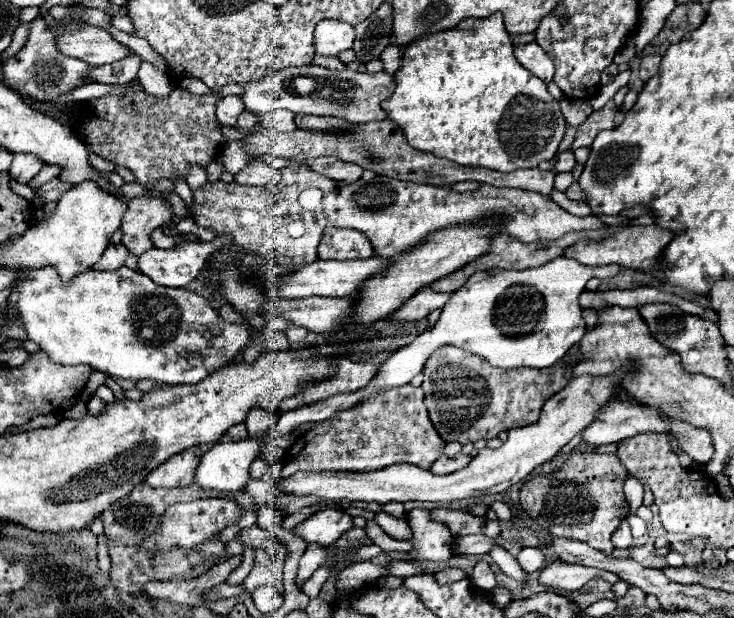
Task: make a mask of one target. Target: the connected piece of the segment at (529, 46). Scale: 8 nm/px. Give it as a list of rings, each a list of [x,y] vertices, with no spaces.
[[[518,34],[518,36],[512,36],[512,46],[514,46],[516,60],[526,70],[530,70],[534,76],[538,76],[544,82],[552,82],[552,78],[554,78],[554,62],[536,44],[534,34]]]

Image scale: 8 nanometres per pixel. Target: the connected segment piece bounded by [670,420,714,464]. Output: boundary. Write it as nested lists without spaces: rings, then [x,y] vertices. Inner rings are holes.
[[[672,422],[672,438],[676,438],[680,442],[680,448],[696,462],[706,464],[710,460],[710,456],[714,454],[714,444],[712,444],[712,436],[708,436],[708,432],[692,428],[684,422]]]

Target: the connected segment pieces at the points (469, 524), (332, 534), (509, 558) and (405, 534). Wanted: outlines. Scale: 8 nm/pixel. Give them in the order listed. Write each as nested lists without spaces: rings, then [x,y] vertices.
[[[432,510],[432,518],[438,522],[444,522],[450,526],[450,532],[454,536],[464,536],[464,534],[486,534],[490,538],[500,536],[502,528],[496,520],[490,518],[478,518],[472,516],[470,512],[460,512],[460,510]]]
[[[324,508],[308,516],[304,522],[300,522],[294,528],[294,532],[300,534],[308,544],[318,542],[322,546],[330,546],[352,526],[354,526],[352,516],[342,514],[340,510],[334,510],[334,508]]]
[[[495,545],[489,555],[507,576],[516,580],[524,580],[527,577],[528,573],[521,568],[517,559],[502,547]]]
[[[378,512],[374,520],[394,540],[410,540],[412,538],[412,530],[408,528],[408,522],[406,520],[398,520],[398,518],[394,518],[390,514],[384,514],[384,512]]]

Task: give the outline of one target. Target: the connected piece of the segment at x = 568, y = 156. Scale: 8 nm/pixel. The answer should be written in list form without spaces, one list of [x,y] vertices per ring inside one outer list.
[[[572,150],[562,152],[562,154],[558,156],[558,160],[556,160],[556,172],[572,172],[574,166],[576,166],[576,160],[574,160]]]

